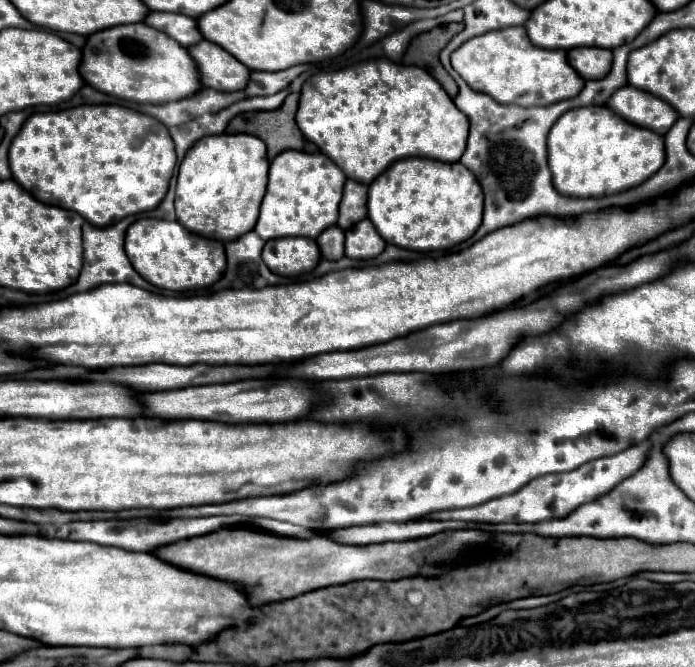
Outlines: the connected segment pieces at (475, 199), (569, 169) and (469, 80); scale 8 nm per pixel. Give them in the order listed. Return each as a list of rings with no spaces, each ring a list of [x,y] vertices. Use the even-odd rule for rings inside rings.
[[[401,159],[369,185],[369,219],[379,235],[393,245],[413,251],[443,251],[469,239],[481,225],[483,191],[477,177],[459,161],[441,163],[435,159]]]
[[[607,105],[577,107],[561,115],[549,131],[547,151],[557,191],[571,197],[599,197],[631,189],[665,163],[663,137],[625,121]]]
[[[505,27],[465,41],[453,51],[451,65],[471,89],[491,95],[499,103],[515,103],[521,107],[551,105],[561,99],[571,99],[585,85],[581,75],[569,65],[567,51],[535,47],[525,27]]]

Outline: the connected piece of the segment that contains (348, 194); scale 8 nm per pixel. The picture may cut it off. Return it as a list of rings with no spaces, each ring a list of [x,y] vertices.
[[[349,179],[345,183],[337,225],[341,229],[349,229],[353,223],[359,223],[365,217],[367,217],[367,185]]]

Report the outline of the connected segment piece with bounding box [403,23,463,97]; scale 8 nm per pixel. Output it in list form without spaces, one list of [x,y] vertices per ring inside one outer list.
[[[445,23],[445,25],[439,25],[431,31],[419,33],[413,37],[409,49],[403,55],[405,65],[419,65],[419,67],[427,69],[445,87],[445,91],[451,97],[457,95],[457,83],[439,63],[439,53],[449,43],[449,39],[455,33],[459,33],[461,29],[463,29],[463,23]]]

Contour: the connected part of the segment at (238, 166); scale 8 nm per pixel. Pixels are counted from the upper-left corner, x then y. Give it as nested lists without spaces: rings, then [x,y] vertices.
[[[247,133],[207,135],[193,143],[179,165],[175,211],[177,221],[193,233],[233,241],[255,227],[267,187],[269,159],[265,143]]]

